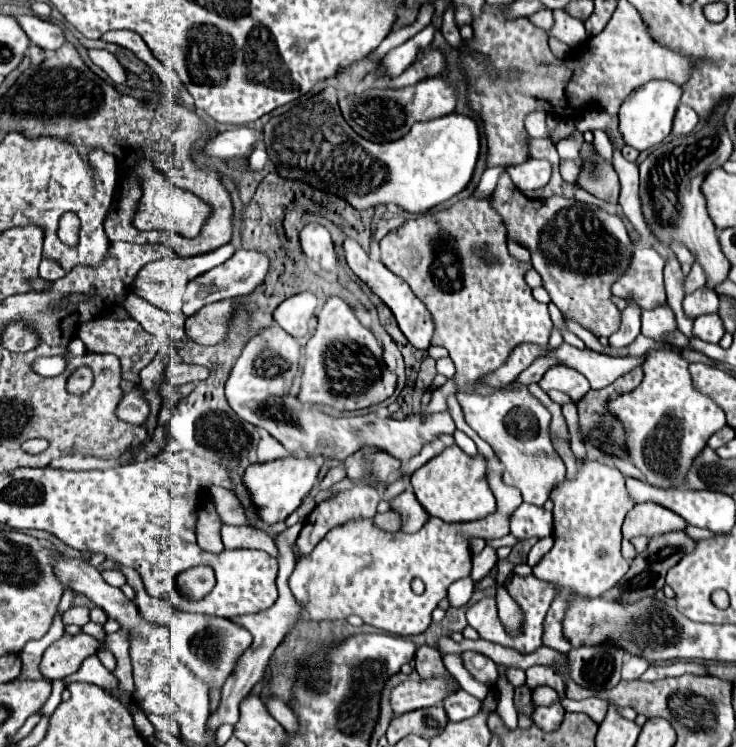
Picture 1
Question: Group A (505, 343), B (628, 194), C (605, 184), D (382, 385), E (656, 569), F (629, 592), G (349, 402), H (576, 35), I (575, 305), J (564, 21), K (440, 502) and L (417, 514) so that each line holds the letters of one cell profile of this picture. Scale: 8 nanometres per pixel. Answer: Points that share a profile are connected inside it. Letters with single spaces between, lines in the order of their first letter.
A
B
C
D G
E F
H J
I
K
L

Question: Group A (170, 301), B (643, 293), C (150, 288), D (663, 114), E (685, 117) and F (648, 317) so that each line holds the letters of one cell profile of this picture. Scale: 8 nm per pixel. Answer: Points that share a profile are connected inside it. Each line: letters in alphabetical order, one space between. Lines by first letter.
A C
B
D
E
F

